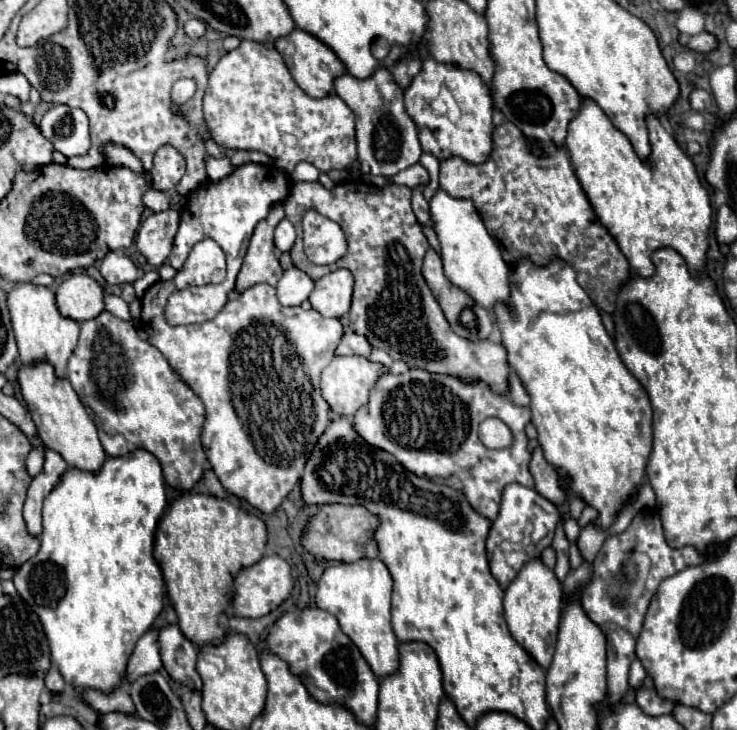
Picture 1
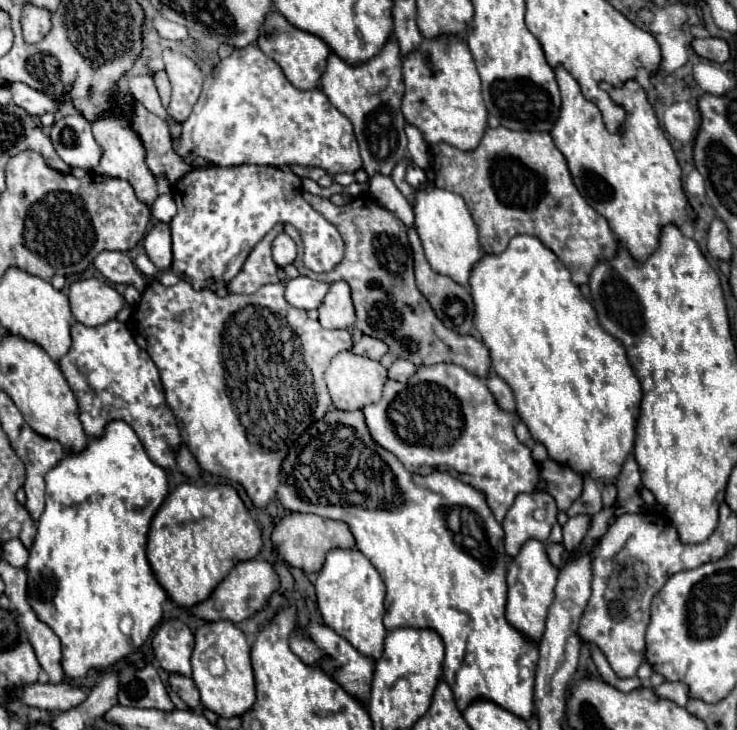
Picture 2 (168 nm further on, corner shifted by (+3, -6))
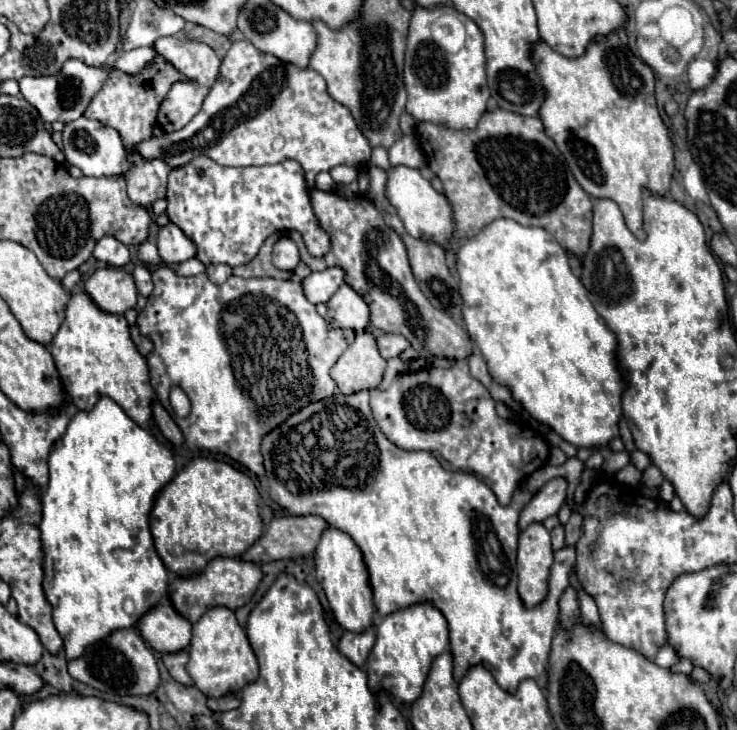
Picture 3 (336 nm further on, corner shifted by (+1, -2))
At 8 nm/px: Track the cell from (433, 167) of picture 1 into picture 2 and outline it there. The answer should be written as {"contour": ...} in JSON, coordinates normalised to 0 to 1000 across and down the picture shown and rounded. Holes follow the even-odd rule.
{"contour":[[[550,171],[550,182],[555,188],[555,215],[558,215],[558,221],[571,232],[582,232],[582,201],[574,193],[569,177],[560,174],[560,171]]]}

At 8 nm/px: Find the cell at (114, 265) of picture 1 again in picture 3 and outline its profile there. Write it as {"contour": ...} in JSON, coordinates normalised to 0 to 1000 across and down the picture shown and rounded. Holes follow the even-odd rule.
{"contour":[[[142,322],[140,327],[132,330],[132,336],[126,341],[126,352],[134,358],[142,358],[151,366],[167,366],[178,355],[175,341],[151,322]]]}

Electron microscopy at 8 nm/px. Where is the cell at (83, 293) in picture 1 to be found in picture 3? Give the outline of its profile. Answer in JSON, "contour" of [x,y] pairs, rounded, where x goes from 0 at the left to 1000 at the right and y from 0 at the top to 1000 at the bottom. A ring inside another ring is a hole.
{"contour":[[[167,366],[132,368],[113,390],[113,399],[145,429],[170,429],[186,418],[186,393]]]}

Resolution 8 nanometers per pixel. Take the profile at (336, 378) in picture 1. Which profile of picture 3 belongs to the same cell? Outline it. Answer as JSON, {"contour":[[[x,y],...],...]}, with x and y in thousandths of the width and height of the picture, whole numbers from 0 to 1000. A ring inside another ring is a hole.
{"contour":[[[487,456],[471,481],[460,489],[457,500],[449,505],[463,538],[476,541],[493,533],[509,533],[522,511],[525,495],[517,489],[509,459]]]}

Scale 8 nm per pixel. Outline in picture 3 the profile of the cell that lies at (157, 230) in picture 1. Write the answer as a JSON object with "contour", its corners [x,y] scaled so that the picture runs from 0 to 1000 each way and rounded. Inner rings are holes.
{"contour":[[[235,305],[216,314],[213,325],[216,349],[227,363],[243,363],[267,349],[265,333]]]}

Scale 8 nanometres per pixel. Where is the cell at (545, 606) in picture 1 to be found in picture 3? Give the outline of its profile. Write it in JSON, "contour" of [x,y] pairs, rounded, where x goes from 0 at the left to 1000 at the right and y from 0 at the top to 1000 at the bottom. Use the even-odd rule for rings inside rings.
{"contour":[[[720,716],[704,730],[701,785],[704,815],[715,832],[731,829],[742,815],[742,793],[750,771],[745,727],[737,716]]]}

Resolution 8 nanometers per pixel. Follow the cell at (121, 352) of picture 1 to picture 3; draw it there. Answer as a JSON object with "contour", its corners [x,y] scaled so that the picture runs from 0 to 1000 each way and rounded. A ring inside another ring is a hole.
{"contour":[[[99,399],[91,418],[88,418],[88,437],[85,437],[77,459],[72,462],[69,486],[72,486],[75,500],[80,505],[85,530],[94,538],[94,547],[104,560],[118,563],[134,549],[134,544],[145,541],[145,544],[156,547],[172,563],[172,568],[178,568],[178,574],[183,574],[183,579],[189,579],[191,585],[202,585],[205,552],[210,549],[210,536],[202,525],[199,497],[197,497],[194,486],[186,481],[183,470],[178,467],[175,445],[167,432],[142,429],[126,415],[126,410],[115,399]]]}

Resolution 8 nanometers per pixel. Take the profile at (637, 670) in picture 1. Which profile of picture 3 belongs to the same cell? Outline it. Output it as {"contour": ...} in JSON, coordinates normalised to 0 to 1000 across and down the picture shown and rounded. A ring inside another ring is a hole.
{"contour":[[[900,884],[889,897],[889,908],[894,908],[894,914],[913,914],[919,905],[921,900],[910,884]]]}

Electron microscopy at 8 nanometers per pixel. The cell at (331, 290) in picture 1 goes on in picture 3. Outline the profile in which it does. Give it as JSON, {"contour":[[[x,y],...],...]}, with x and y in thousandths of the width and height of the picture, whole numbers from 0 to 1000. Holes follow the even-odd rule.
{"contour":[[[463,390],[460,399],[444,415],[444,421],[446,429],[441,437],[452,451],[460,448],[490,453],[501,445],[501,421],[493,412],[493,407],[482,401],[474,390]]]}

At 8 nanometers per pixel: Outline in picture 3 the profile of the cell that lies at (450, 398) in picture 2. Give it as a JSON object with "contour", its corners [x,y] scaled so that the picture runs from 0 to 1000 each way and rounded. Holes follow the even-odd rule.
{"contour":[[[620,495],[612,505],[577,503],[571,508],[541,511],[522,536],[503,536],[503,563],[517,590],[539,612],[552,618],[582,618],[607,632],[615,642],[647,651],[669,670],[680,692],[691,692],[704,659],[715,648],[720,651],[723,645],[742,637],[745,629],[745,612],[737,599],[726,596],[718,588],[710,588],[699,577],[688,577],[674,568],[666,538],[655,525],[639,516],[634,495]]]}

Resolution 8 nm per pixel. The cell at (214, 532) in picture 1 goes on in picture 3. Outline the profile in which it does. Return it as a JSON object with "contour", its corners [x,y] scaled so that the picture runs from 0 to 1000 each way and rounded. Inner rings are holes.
{"contour":[[[267,626],[213,675],[202,719],[210,752],[227,779],[240,788],[270,785],[294,752],[305,752],[308,763],[324,763],[354,736],[351,673],[343,656],[316,637],[286,626]]]}

